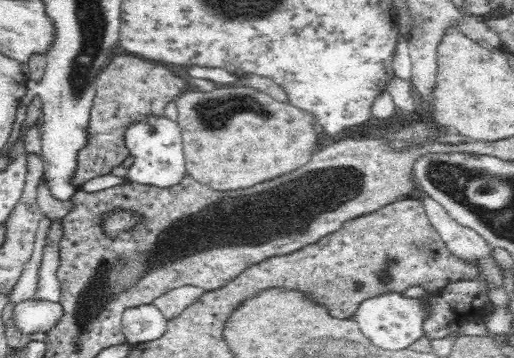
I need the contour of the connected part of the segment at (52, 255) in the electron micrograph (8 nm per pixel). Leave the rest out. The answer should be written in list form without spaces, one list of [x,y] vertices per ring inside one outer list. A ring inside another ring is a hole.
[[[62,216],[52,218],[47,228],[38,263],[38,276],[29,298],[34,302],[59,302],[61,297],[58,274],[62,267],[62,244],[66,237],[65,220]]]

